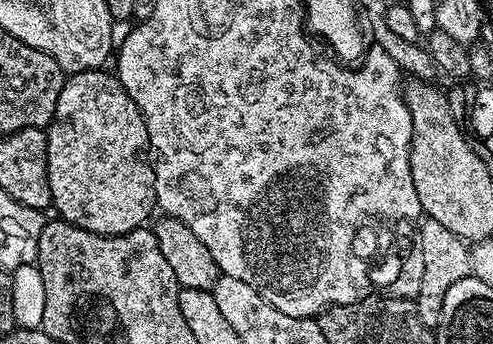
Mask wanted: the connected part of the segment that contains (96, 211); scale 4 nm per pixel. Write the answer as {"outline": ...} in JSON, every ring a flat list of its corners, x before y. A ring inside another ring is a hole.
{"outline":[[105,68,84,70,66,77,63,92,59,92,59,104,55,104,55,116,47,127,47,176,53,197,51,206,61,213,60,221,75,224,87,232,119,236,142,229,154,217,157,197,155,176,147,157,149,137,145,117,116,73,107,71]]}

